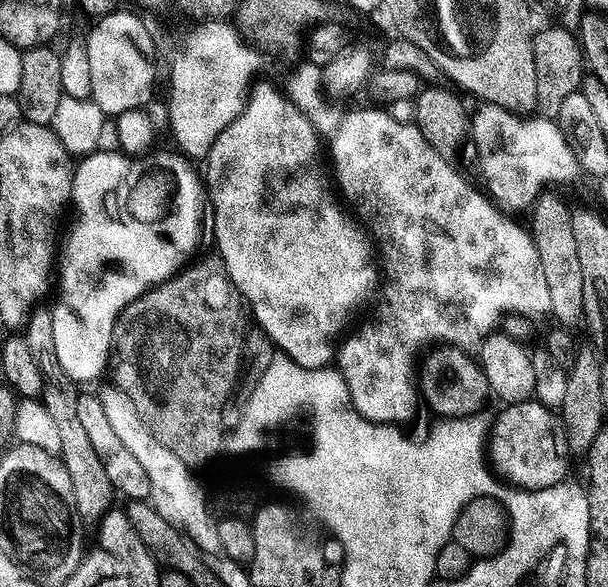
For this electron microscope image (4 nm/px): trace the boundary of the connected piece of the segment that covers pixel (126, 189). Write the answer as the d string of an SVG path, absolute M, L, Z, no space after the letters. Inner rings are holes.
M96 151L88 153L74 166L73 176L71 178L71 200L70 204L75 205L75 226L71 229L71 234L67 237L67 242L61 245L61 260L57 265L57 285L59 281L59 297L63 300L63 305L67 309L58 311L52 319L53 321L53 340L56 347L57 359L64 369L65 375L76 383L82 381L95 381L103 373L103 368L107 365L107 356L113 353L113 342L115 339L115 320L121 315L121 311L129 303L136 301L143 293L148 293L154 285L159 285L162 281L168 281L170 277L179 272L181 266L188 260L187 256L194 251L199 245L199 232L205 229L205 185L199 177L190 169L186 160L171 161L167 165L164 173L138 173L137 170L131 169L132 163L122 152L103 153ZM76 321L79 324L79 337L67 337L67 325Z

